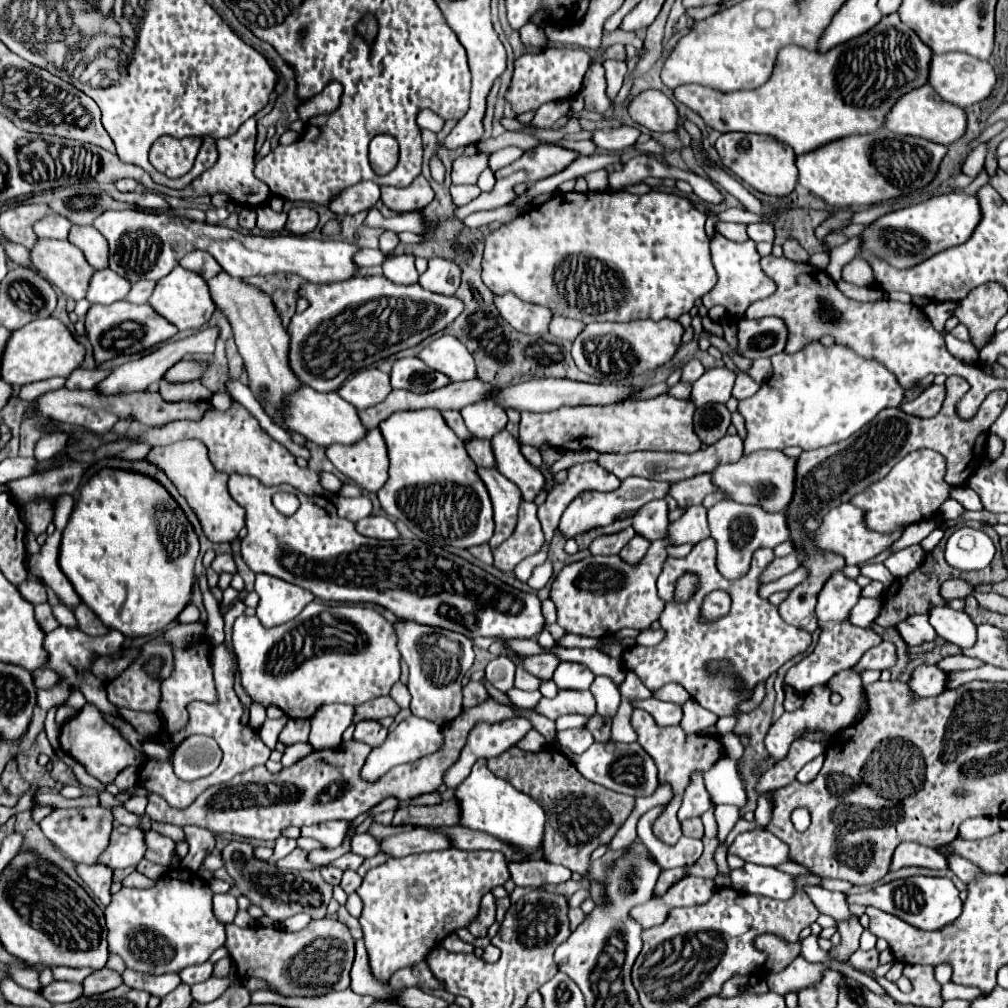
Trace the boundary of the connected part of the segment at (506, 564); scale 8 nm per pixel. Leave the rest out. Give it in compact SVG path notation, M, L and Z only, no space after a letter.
M522 501L514 533L500 547L492 551L494 567L500 571L512 571L522 559L540 551L542 545L544 545L544 533L536 517L536 503Z

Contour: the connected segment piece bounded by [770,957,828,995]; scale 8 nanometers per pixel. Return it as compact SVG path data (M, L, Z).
M796 957L784 971L770 973L770 989L780 995L786 995L788 991L800 991L812 983L818 983L822 979L822 971L826 969L826 965L808 963L802 957Z

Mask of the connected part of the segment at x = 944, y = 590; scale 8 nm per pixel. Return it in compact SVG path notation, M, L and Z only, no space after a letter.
M952 578L950 581L944 581L940 587L940 595L946 601L952 599L966 599L970 593L974 593L974 587L960 578Z

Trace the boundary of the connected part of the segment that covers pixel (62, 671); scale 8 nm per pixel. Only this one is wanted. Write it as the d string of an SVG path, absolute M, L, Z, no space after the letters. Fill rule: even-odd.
M58 627L54 629L52 633L46 635L44 639L44 649L48 653L48 659L46 659L46 667L56 671L60 681L50 687L50 689L38 689L38 705L42 709L52 709L52 707L62 707L68 697L74 693L74 691L82 691L86 701L96 705L102 713L110 713L110 715L116 715L116 707L108 701L106 697L106 687L104 683L92 675L92 673L86 673L90 669L90 663L100 657L100 655L112 655L112 653L118 653L120 647L124 643L124 635L120 635L120 631L108 631L106 635L100 635L100 637L90 637L86 633L82 633L80 629L72 629L72 627Z

